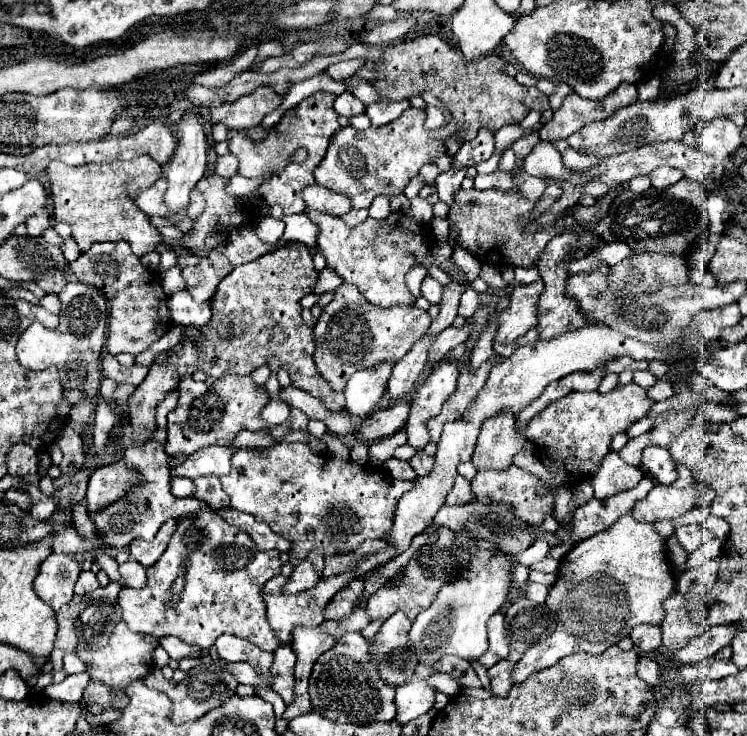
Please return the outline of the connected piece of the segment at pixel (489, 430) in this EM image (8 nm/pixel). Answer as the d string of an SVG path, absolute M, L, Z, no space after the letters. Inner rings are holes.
M500 413L482 425L472 463L476 471L502 471L512 465L512 457L522 451L524 437L514 429L514 415Z

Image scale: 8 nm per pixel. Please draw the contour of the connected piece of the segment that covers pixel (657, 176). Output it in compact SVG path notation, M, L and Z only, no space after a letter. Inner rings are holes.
M658 167L650 173L652 187L656 187L656 189L668 189L670 185L676 185L682 177L684 177L684 173L676 171L672 167Z

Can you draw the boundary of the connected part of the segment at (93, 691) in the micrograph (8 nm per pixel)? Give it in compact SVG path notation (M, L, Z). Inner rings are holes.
M92 681L92 683L88 685L88 689L86 689L86 703L98 703L98 705L102 705L106 711L114 709L112 703L110 703L110 697L112 697L110 687L104 685L104 683L100 683L100 681Z

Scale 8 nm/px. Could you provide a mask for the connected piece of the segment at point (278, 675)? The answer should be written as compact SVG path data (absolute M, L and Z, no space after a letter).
M280 645L274 651L274 663L272 663L272 689L284 699L284 703L292 703L292 689L294 689L294 663L296 655L290 645Z

